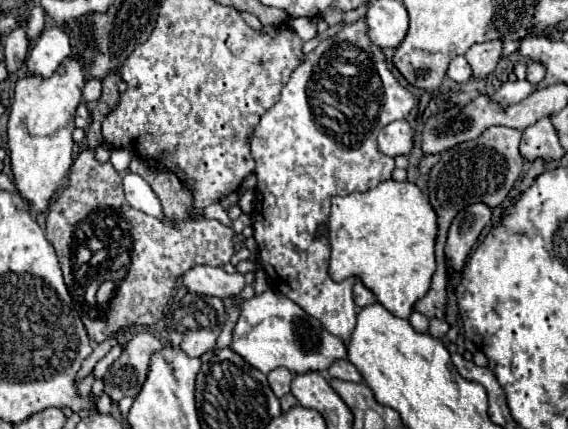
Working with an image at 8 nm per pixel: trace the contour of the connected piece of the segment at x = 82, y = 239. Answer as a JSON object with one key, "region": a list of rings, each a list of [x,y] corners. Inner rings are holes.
{"region":[[[91,149],[81,151],[81,155],[75,159],[75,163],[71,165],[67,187],[47,209],[47,239],[57,251],[65,285],[73,297],[73,307],[79,311],[79,317],[93,343],[105,341],[121,325],[127,323],[137,323],[145,327],[155,325],[163,317],[163,311],[173,297],[177,279],[197,265],[223,267],[225,263],[229,263],[235,253],[231,241],[234,234],[241,233],[245,227],[252,225],[253,217],[242,213],[232,227],[215,219],[177,221],[177,227],[169,227],[165,225],[165,221],[133,209],[125,201],[121,175],[113,169],[111,161],[95,161]]]}

